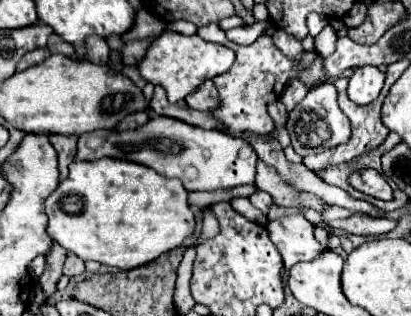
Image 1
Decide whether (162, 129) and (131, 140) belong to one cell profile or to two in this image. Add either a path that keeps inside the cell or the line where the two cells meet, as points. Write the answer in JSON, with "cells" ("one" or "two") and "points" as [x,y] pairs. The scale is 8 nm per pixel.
{"cells":"one","points":[[147,134]]}

